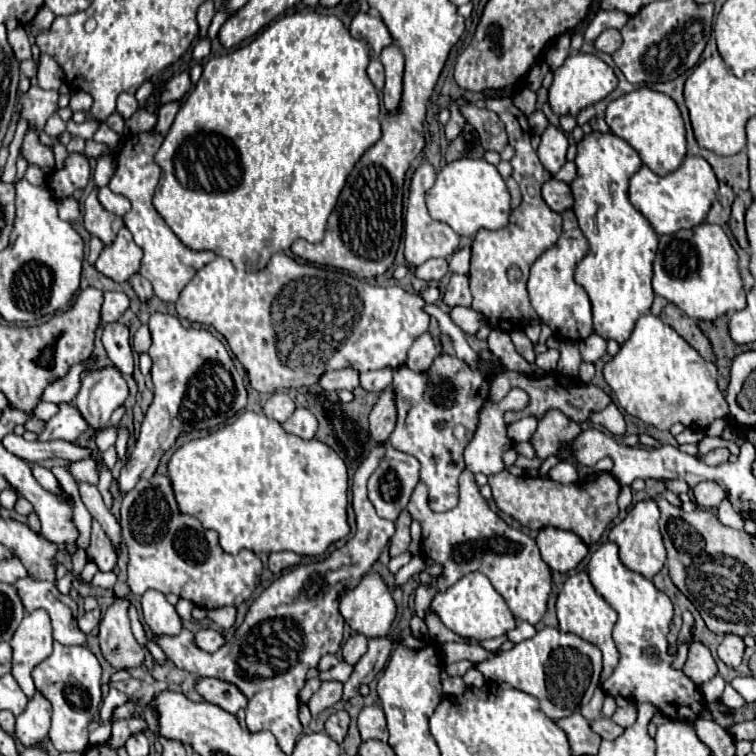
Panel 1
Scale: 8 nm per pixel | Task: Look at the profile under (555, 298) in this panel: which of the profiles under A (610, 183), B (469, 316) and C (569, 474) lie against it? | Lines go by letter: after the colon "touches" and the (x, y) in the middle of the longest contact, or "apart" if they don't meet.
A: touches (576, 267)
B: apart
C: apart

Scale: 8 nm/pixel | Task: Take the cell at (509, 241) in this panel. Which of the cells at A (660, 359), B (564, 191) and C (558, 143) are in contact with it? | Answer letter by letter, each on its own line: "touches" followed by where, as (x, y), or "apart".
A: apart
B: touches (544, 199)
C: touches (542, 163)

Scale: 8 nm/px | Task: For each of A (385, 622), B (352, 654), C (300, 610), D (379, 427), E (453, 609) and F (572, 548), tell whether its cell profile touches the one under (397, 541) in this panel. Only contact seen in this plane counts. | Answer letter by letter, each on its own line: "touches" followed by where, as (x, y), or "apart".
A: apart
B: apart
C: touches (391, 536)
D: apart
E: apart
F: apart

